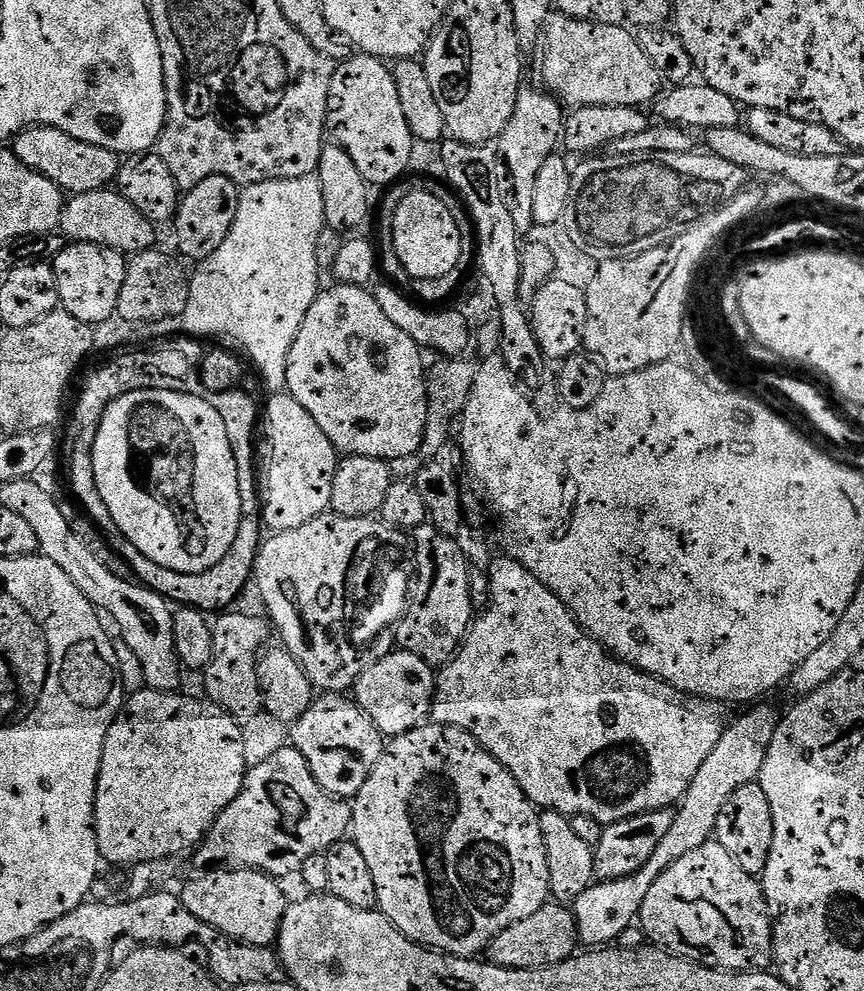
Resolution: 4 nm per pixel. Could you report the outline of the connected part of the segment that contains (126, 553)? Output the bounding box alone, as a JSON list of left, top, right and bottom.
[110,526,258,614]

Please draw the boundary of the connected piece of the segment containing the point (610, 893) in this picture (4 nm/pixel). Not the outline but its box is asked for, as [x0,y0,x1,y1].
[575,702,781,948]

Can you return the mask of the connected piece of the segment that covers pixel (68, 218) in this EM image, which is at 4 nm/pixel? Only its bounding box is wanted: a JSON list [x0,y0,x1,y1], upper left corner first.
[60,190,157,254]

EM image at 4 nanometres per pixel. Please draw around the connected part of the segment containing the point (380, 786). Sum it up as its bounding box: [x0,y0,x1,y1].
[350,722,550,958]

